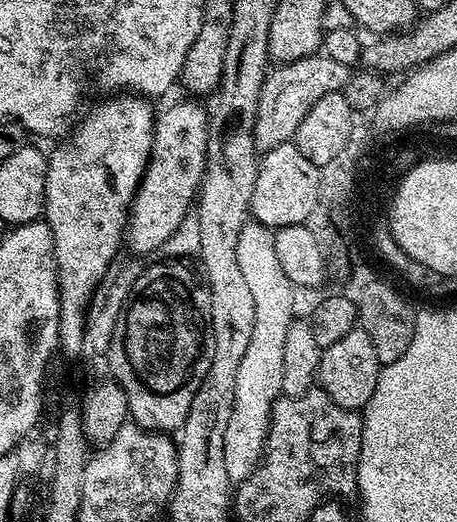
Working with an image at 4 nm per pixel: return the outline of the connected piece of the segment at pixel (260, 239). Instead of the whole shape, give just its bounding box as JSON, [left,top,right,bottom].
[224,221,296,485]

